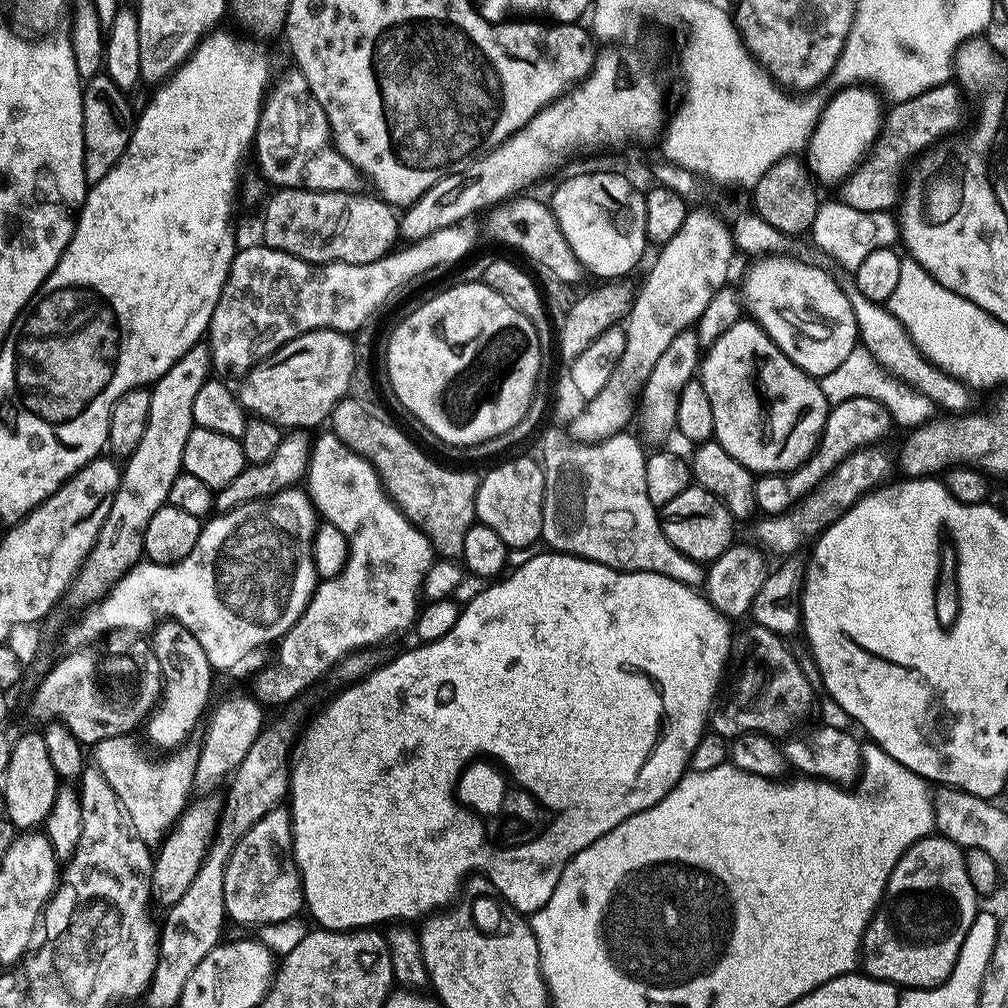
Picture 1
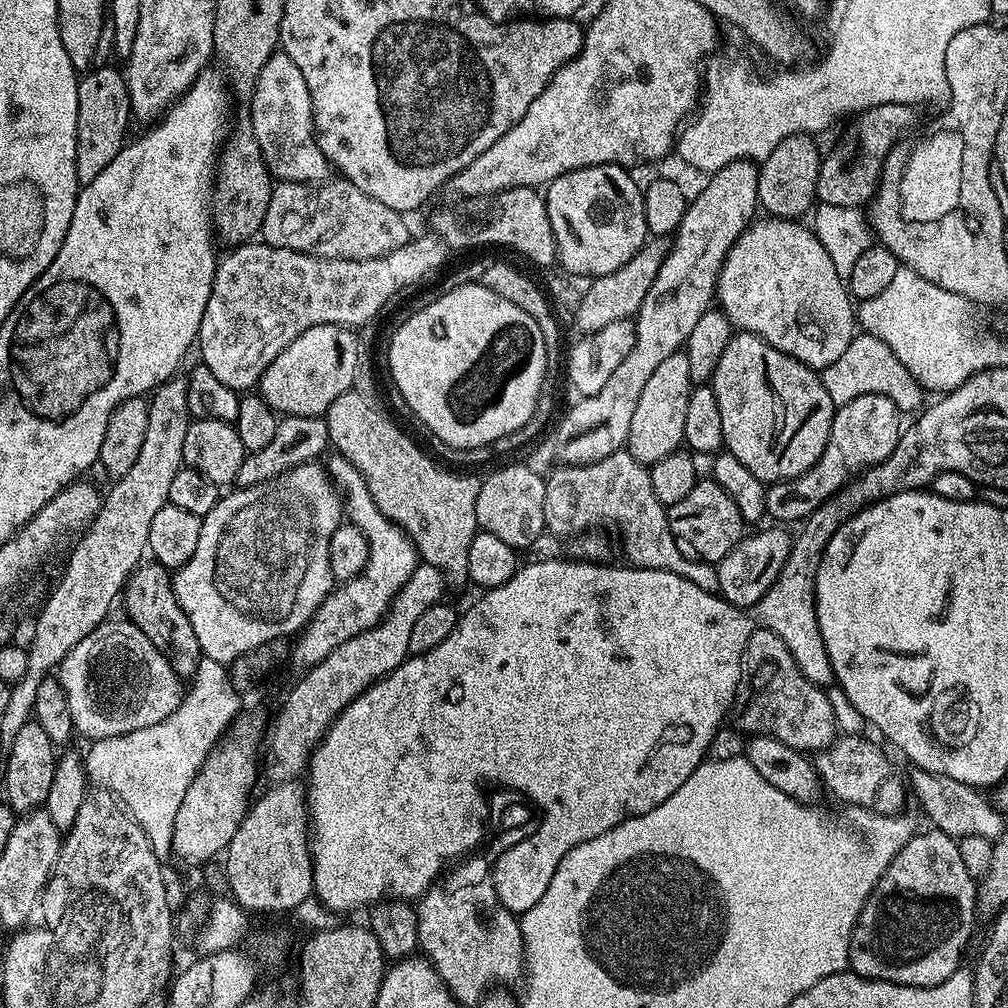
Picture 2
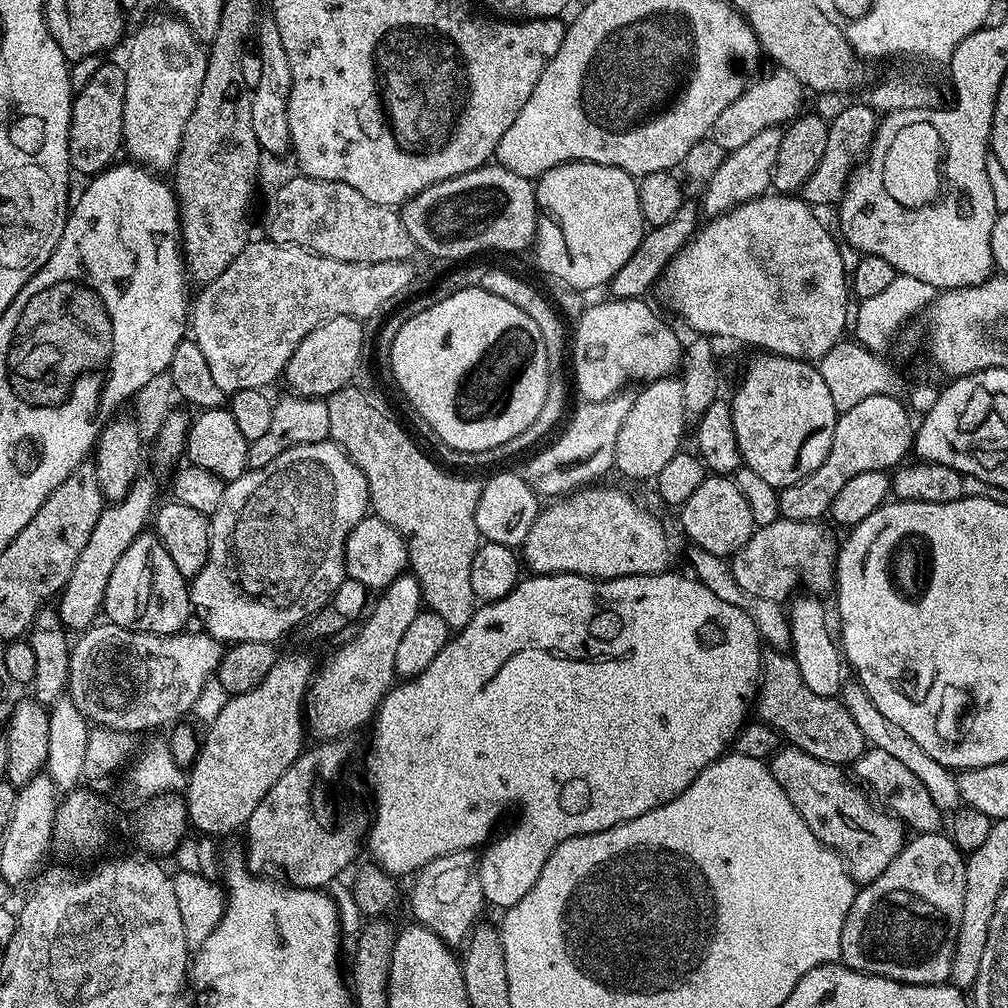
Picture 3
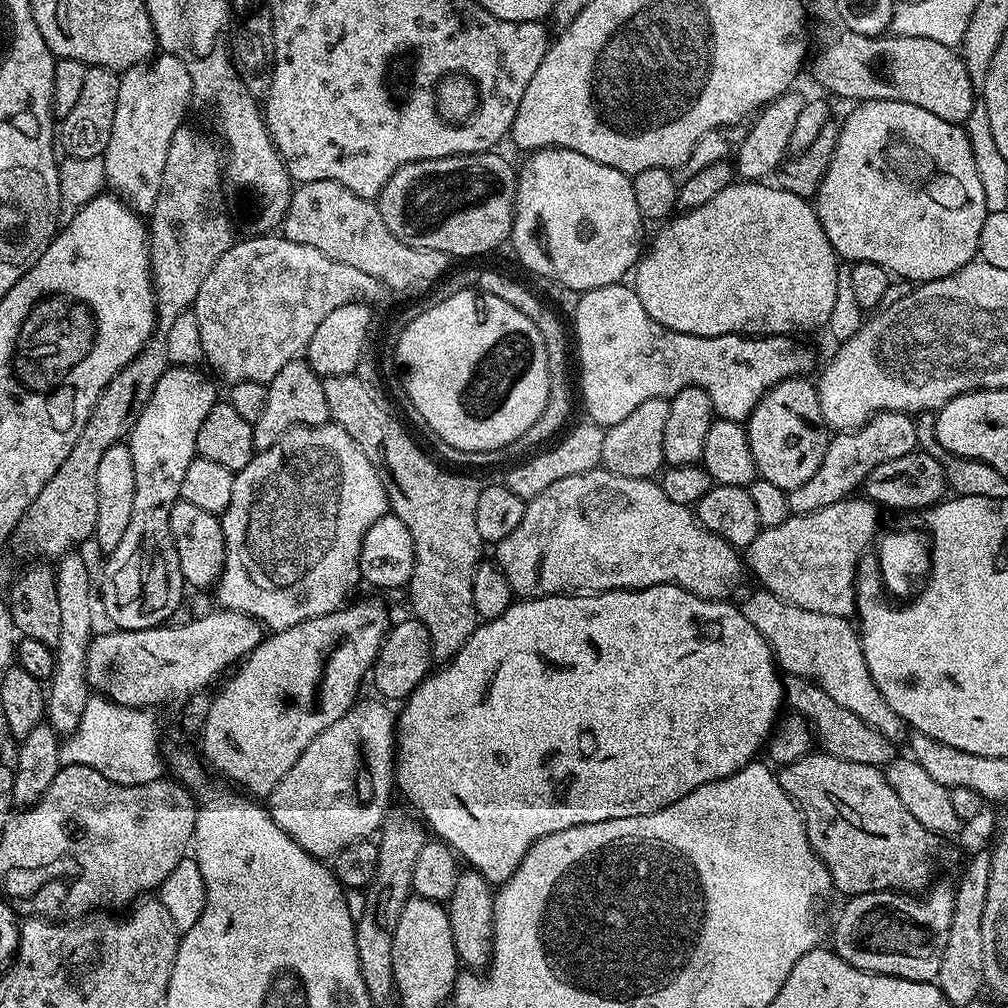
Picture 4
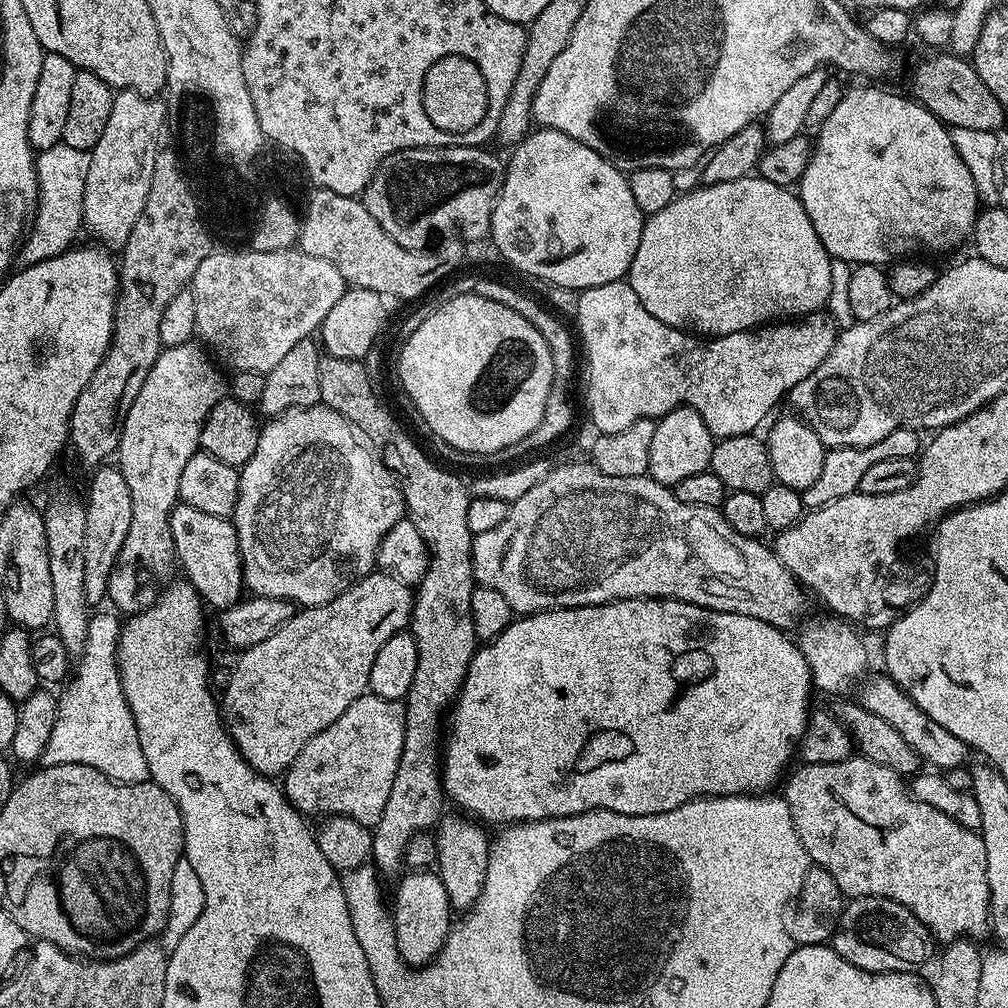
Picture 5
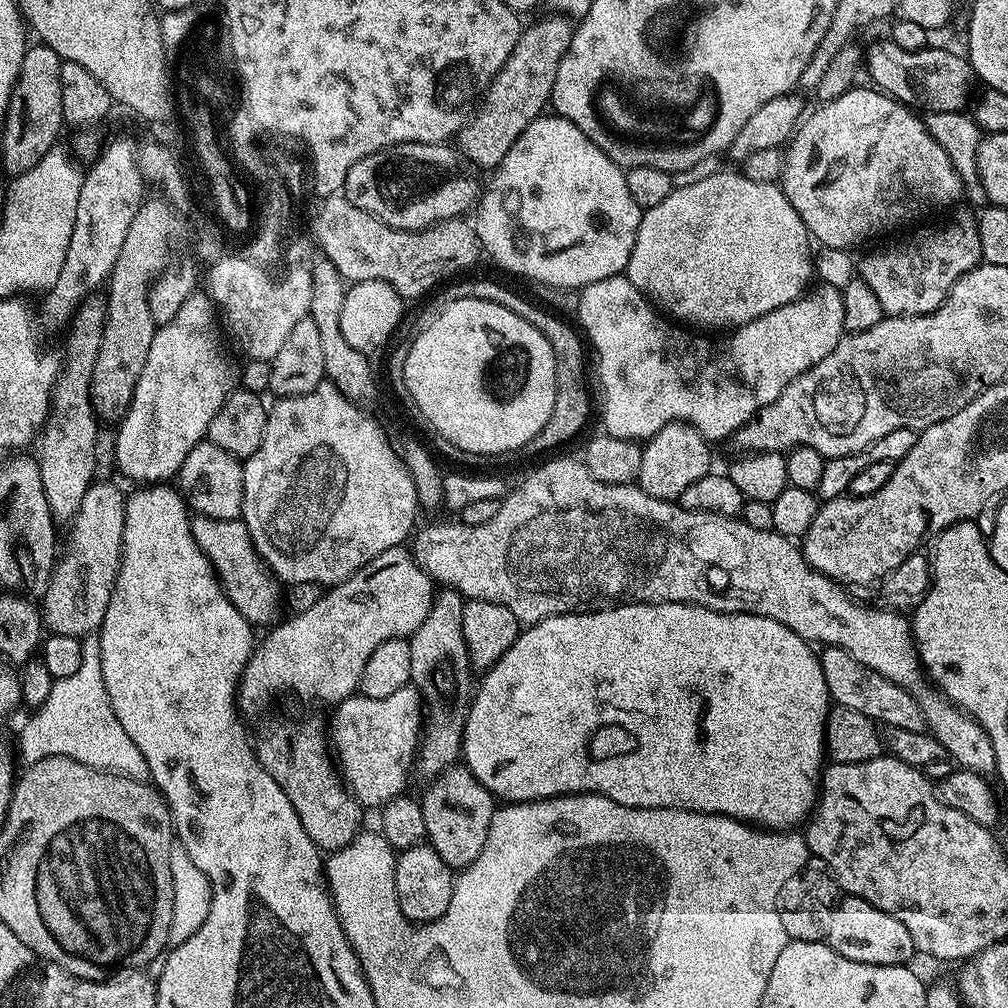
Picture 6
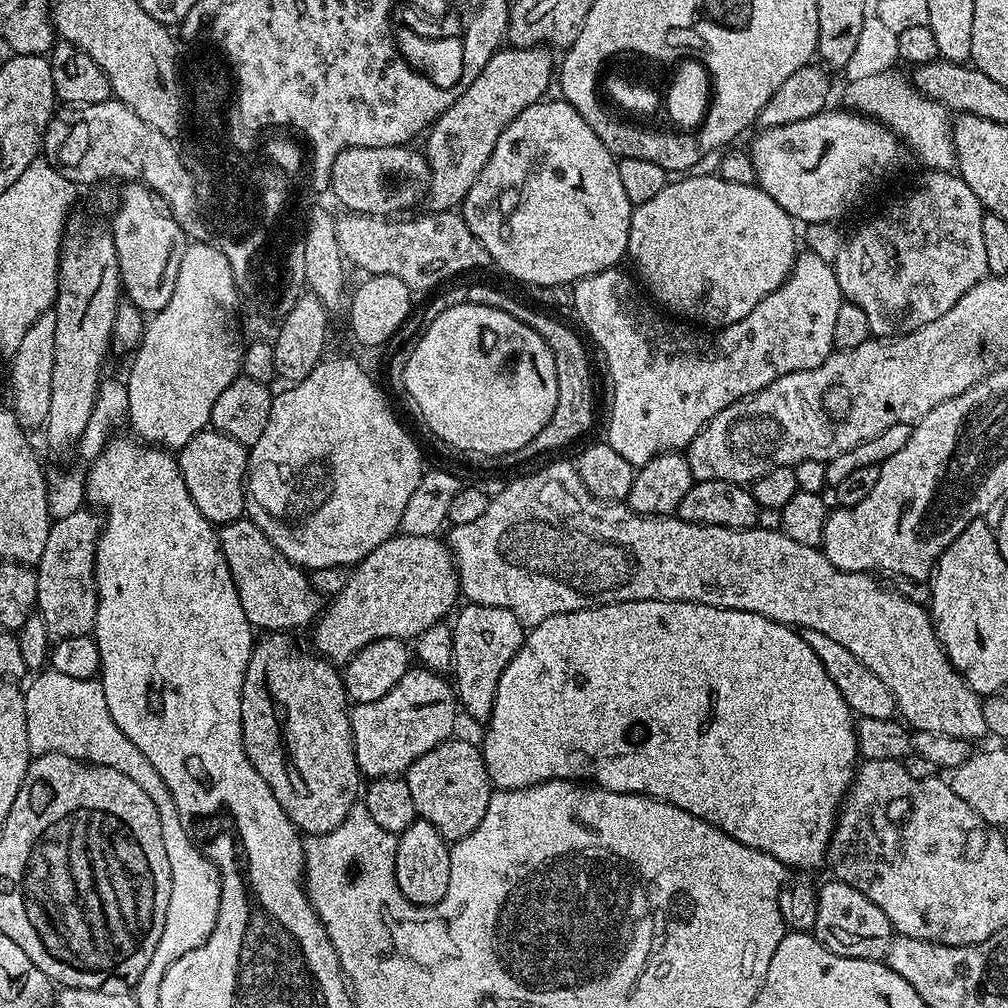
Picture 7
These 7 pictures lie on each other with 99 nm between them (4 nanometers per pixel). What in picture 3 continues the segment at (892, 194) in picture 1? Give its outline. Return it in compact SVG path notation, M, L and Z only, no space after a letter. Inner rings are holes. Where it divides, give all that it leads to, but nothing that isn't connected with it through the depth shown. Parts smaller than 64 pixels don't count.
M845 103L844 109L831 117L826 138L826 150L822 153L822 160L818 162L818 166L814 166L814 174L810 174L810 178L806 178L806 182L799 190L799 195L807 204L813 206L835 205L844 197L844 188L848 185L852 169L868 155L868 148L872 145L872 139L876 133L878 112L871 103L868 104Z

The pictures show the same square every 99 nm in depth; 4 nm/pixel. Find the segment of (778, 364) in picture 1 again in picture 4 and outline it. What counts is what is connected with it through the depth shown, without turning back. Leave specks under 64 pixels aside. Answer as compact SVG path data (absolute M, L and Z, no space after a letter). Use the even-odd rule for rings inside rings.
M808 378L778 382L754 406L746 421L750 452L754 454L759 479L774 482L779 489L792 491L802 486L822 466L829 429L822 418L816 385Z

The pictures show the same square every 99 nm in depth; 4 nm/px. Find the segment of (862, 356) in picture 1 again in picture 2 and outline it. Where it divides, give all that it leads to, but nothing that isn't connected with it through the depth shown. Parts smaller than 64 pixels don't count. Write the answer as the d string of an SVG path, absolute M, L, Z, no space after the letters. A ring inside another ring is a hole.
M865 332L857 333L838 361L821 369L820 373L827 394L837 407L861 397L862 394L882 394L894 401L901 413L908 414L914 409L921 409L924 404L922 400L926 398L920 383L899 362L893 351L879 338Z

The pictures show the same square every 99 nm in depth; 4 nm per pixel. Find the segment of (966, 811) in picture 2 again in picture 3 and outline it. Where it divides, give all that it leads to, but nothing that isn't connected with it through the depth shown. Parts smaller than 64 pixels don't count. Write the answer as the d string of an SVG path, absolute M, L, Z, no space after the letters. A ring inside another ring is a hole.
M858 682L845 683L842 689L842 702L846 706L846 710L850 714L850 718L854 718L855 724L858 726L858 730L862 730L865 743L868 743L871 747L884 750L886 754L893 755L894 758L902 762L902 766L908 770L913 771L914 776L922 782L926 790L930 793L930 798L933 799L934 804L942 812L955 811L961 805L961 798L958 794L958 786L955 773L944 766L941 763L934 762L934 758L931 758L926 754L922 746L918 746L918 742L915 742L910 734L906 733L906 730L902 730L900 726L890 722L884 714L870 698L870 694L866 694L866 690Z

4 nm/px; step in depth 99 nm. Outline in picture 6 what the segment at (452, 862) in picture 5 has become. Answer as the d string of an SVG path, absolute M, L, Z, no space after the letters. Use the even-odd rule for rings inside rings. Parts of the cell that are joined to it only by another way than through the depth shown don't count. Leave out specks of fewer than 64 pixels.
M466 767L447 768L441 776L427 785L424 796L419 797L422 818L426 818L426 840L446 866L454 870L463 870L471 866L474 858L486 846L492 816L498 804L491 792L488 792Z

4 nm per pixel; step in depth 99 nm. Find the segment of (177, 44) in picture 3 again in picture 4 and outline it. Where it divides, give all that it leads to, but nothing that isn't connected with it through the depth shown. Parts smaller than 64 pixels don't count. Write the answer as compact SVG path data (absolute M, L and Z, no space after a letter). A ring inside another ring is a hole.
M157 55L147 64L129 68L120 76L114 126L110 130L110 142L103 154L105 178L107 187L138 213L151 213L158 198L158 190L162 190L162 173L166 171L166 154L170 151L170 138L174 138L174 130L178 130L185 123L184 111L188 108L188 100L192 99L190 70L186 70L186 66L177 56Z

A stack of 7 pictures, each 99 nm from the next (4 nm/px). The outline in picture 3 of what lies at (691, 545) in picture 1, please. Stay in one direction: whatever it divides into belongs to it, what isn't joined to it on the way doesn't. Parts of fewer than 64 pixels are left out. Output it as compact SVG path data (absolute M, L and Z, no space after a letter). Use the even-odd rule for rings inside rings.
M707 475L702 485L691 494L680 508L680 522L687 536L703 552L718 554L725 558L735 555L750 540L756 531L754 514L747 505L742 490L738 489L735 479L727 476Z

